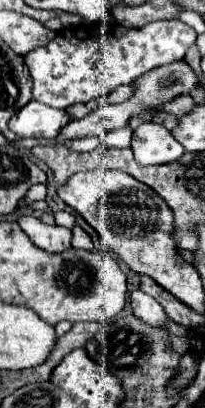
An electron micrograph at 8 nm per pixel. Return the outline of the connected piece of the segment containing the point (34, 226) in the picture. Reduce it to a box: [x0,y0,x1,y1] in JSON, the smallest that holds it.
[18,215,72,251]

